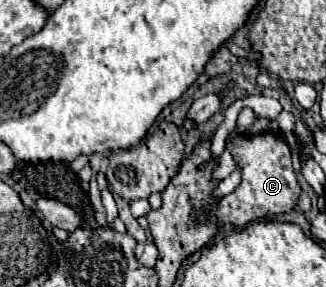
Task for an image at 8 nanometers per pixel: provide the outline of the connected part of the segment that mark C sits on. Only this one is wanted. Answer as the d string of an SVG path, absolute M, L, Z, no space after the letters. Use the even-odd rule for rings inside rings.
M261 134L261 136L237 136L231 140L229 150L235 162L241 166L241 184L229 196L223 196L217 204L219 224L245 226L255 218L265 218L281 212L289 212L297 206L301 188L295 180L289 146L281 140L279 134Z

